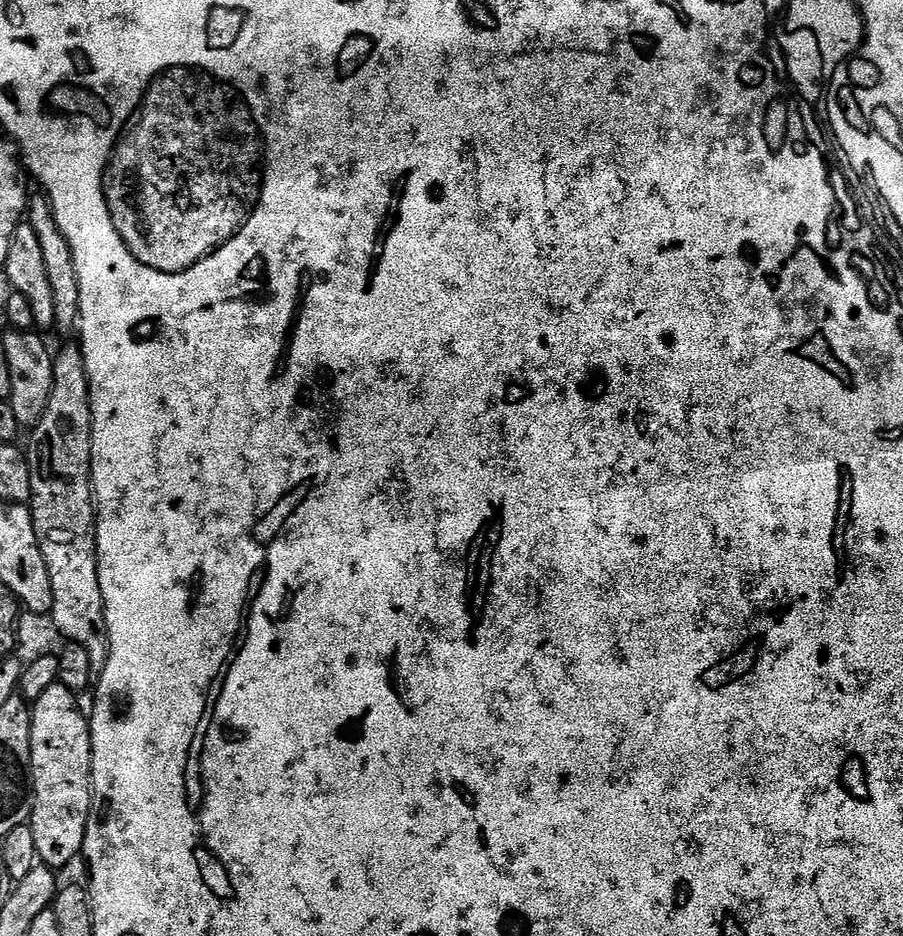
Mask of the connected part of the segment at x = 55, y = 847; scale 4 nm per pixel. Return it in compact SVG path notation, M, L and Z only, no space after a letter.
M57 682L31 705L32 710L32 814L30 823L38 845L39 863L61 870L84 851L86 826L92 813L92 729L89 717L80 709L77 693Z

